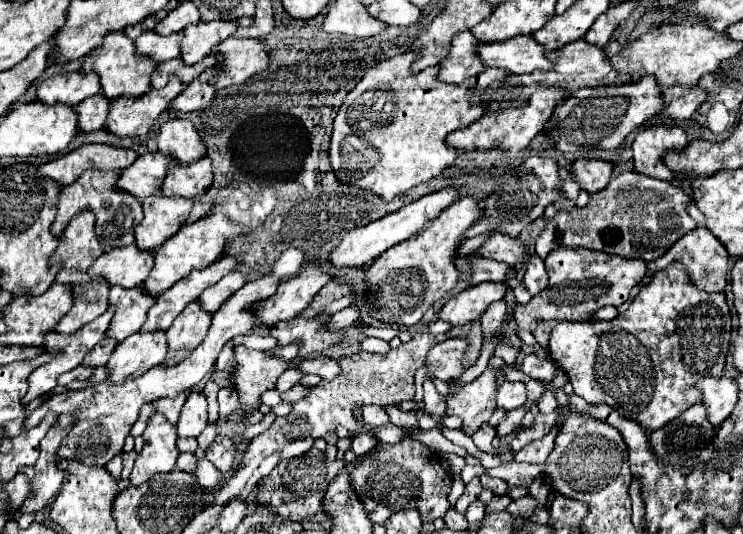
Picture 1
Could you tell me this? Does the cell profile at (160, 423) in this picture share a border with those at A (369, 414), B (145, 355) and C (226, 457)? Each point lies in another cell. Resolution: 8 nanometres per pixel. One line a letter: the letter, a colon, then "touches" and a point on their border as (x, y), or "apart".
A: apart
B: apart
C: apart

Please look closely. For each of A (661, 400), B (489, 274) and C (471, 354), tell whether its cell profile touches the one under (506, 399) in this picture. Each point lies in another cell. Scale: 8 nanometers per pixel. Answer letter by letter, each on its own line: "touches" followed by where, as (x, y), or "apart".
A: apart
B: apart
C: apart

